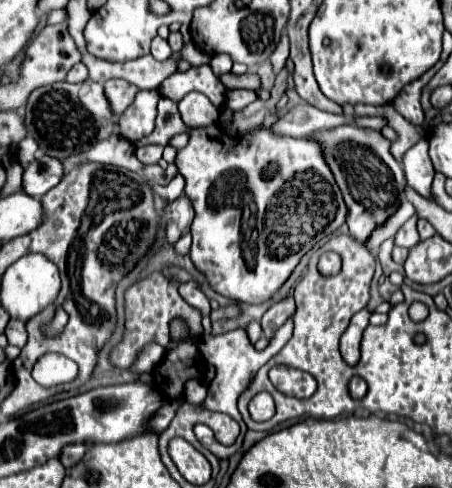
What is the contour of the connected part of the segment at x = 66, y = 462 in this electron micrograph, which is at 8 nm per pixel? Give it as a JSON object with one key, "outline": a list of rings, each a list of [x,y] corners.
{"outline":[[[68,445],[68,447],[62,451],[62,457],[60,457],[64,469],[74,467],[74,465],[82,459],[82,455],[86,453],[86,449],[88,449],[88,445]]]}

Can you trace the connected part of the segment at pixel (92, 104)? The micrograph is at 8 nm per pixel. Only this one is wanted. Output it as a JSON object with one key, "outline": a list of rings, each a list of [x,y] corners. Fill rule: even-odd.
{"outline":[[[96,81],[82,83],[54,83],[34,89],[26,103],[26,127],[44,153],[66,159],[70,155],[86,153],[100,139],[112,137],[116,127],[116,115],[110,109],[110,101],[104,95],[104,87]]]}

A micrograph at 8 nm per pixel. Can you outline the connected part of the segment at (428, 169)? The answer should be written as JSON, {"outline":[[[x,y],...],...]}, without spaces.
{"outline":[[[422,137],[414,147],[408,149],[408,153],[402,159],[402,165],[404,165],[408,185],[430,199],[430,185],[432,185],[436,171],[430,163],[430,157],[428,157],[426,137]]]}

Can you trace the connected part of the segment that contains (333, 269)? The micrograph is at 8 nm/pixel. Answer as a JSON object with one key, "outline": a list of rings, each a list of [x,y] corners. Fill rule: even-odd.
{"outline":[[[324,253],[320,257],[318,269],[320,269],[322,275],[334,275],[334,273],[338,273],[338,269],[340,269],[340,257],[336,253]]]}

